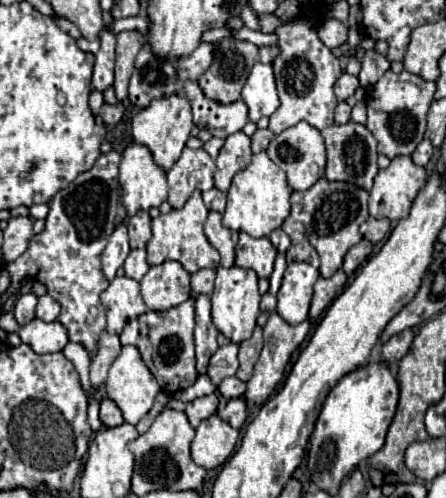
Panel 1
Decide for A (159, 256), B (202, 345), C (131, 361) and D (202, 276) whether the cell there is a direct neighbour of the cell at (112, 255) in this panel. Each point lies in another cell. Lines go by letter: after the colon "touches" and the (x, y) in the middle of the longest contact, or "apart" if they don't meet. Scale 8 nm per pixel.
A: apart
B: apart
C: apart
D: apart

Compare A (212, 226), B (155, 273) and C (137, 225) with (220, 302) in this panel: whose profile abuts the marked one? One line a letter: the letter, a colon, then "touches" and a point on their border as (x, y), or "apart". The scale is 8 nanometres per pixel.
A: touches (227, 267)
B: apart
C: apart

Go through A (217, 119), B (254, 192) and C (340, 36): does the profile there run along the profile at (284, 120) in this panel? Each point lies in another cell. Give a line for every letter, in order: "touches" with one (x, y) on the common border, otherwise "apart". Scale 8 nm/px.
A: apart
B: apart
C: touches (319, 37)

